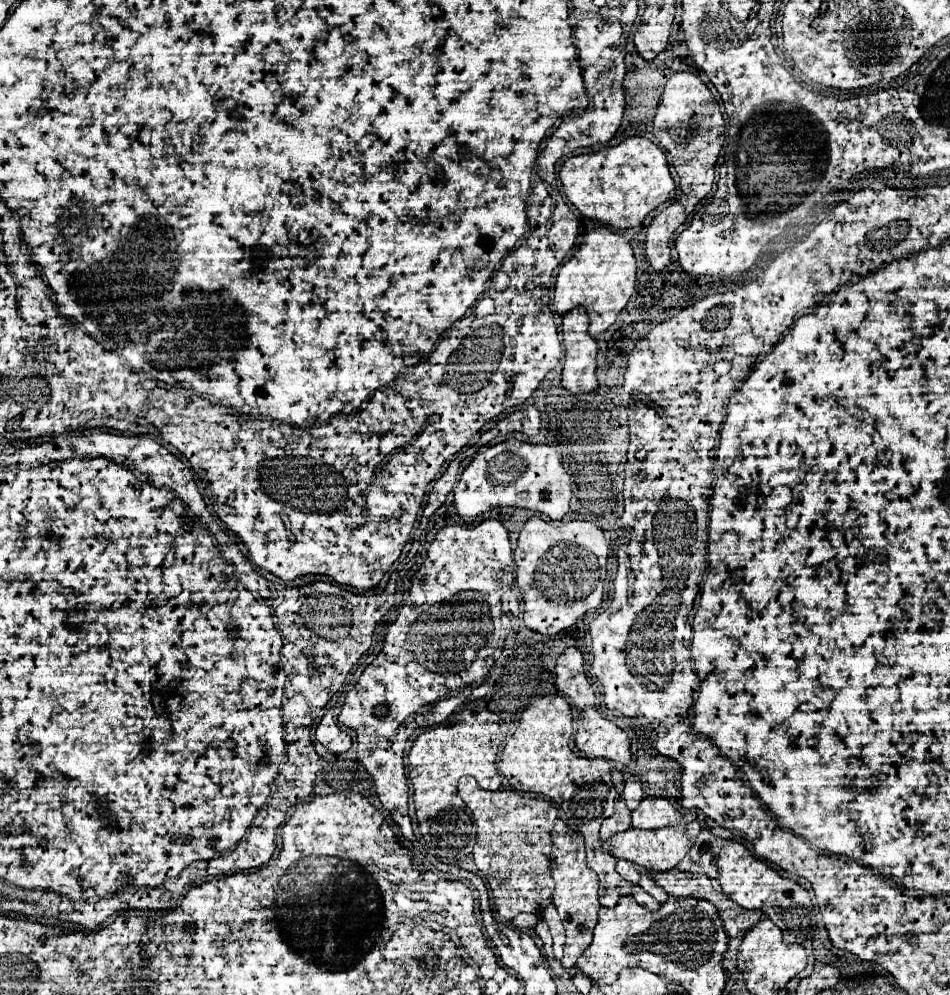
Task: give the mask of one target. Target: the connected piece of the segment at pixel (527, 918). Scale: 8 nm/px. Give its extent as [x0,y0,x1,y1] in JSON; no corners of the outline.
[513,913,539,929]

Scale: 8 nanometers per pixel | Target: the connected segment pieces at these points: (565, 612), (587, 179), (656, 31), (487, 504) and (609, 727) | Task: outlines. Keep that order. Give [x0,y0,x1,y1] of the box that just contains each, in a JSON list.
[[515,517,609,635],[559,137,675,229],[635,25,669,59],[453,439,571,523],[575,719,631,763]]

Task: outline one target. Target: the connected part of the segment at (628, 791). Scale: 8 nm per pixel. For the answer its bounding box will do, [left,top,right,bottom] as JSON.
[623,777,643,811]

